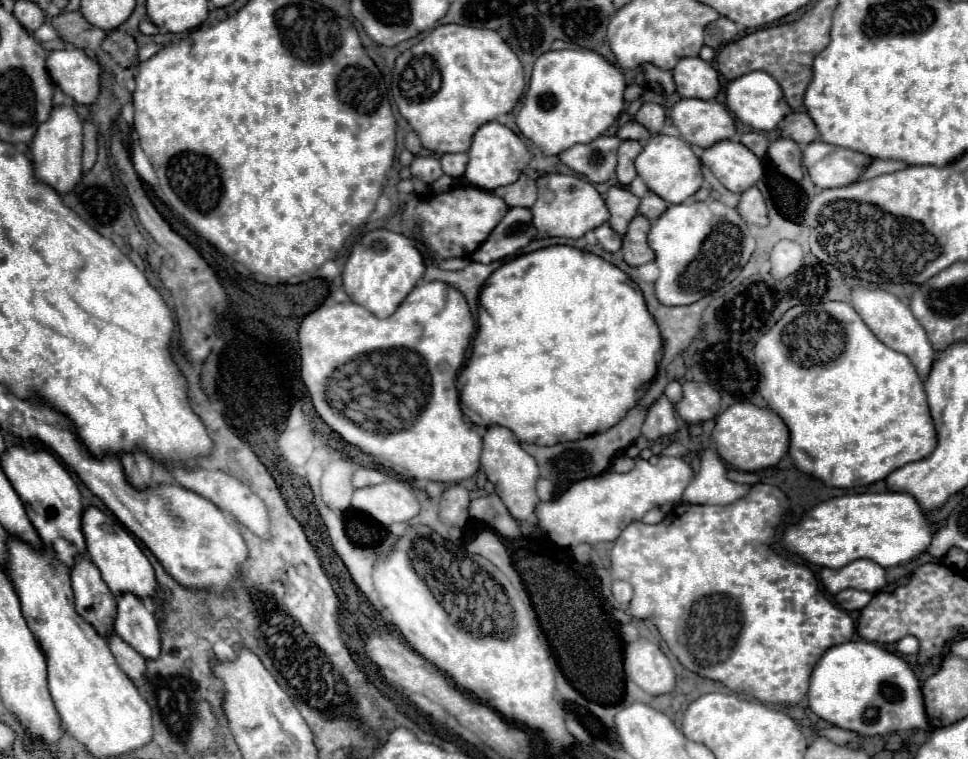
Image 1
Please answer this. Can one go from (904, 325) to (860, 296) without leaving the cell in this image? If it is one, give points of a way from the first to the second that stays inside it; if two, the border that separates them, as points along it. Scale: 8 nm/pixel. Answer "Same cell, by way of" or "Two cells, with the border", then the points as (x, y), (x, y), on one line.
Same cell, by way of (898, 309)

